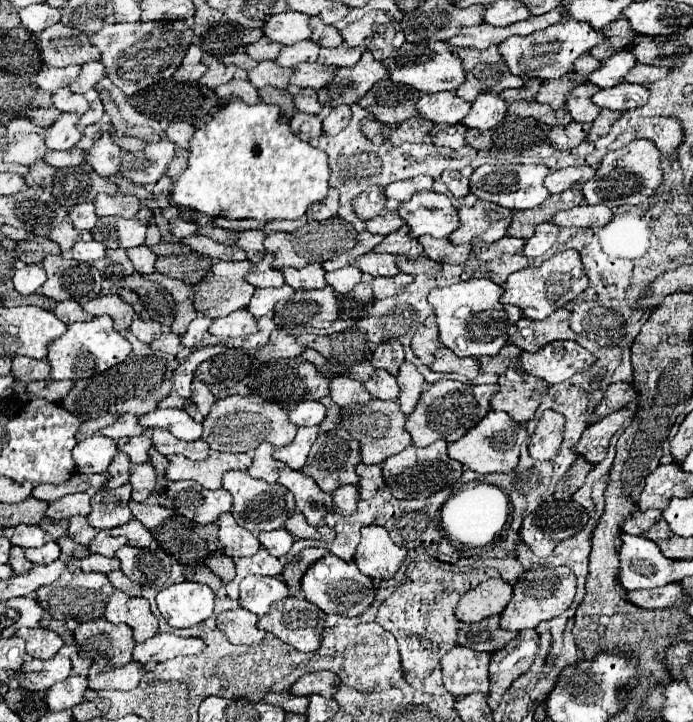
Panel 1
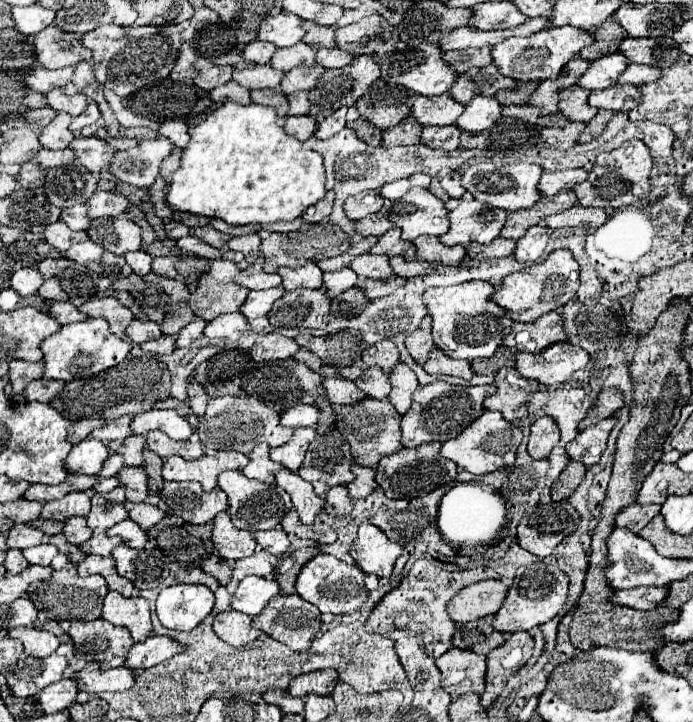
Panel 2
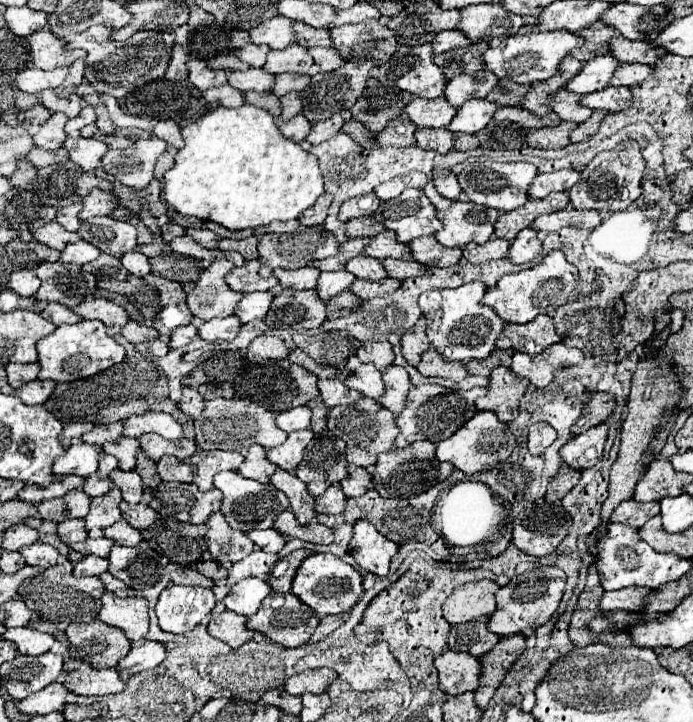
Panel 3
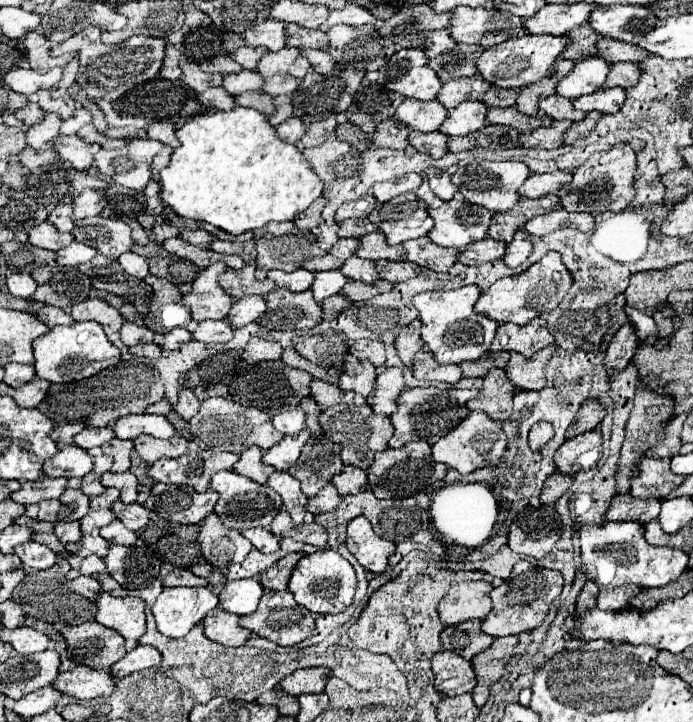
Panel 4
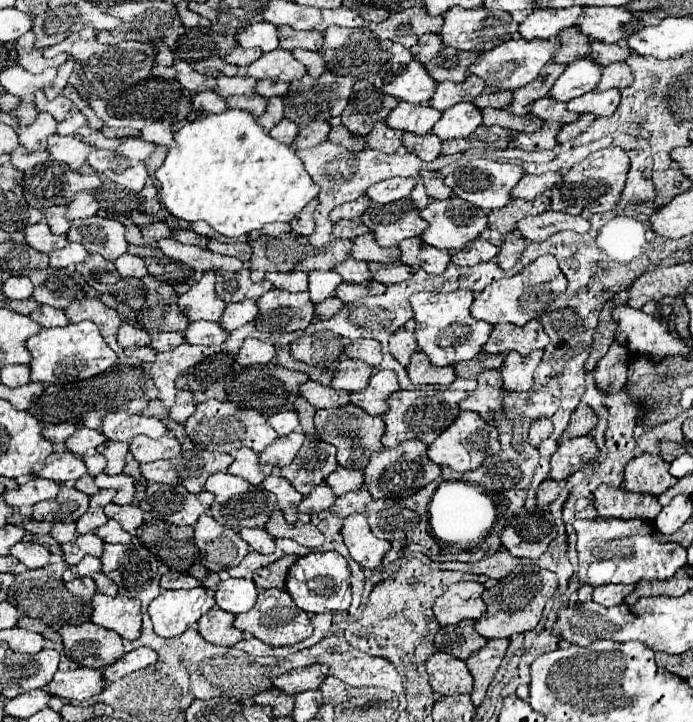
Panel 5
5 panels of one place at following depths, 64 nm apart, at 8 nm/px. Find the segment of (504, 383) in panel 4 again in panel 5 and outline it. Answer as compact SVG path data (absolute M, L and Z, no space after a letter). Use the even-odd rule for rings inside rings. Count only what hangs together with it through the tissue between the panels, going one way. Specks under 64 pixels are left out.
M484 370L478 376L478 388L460 402L460 408L478 412L486 422L494 422L504 414L504 410L498 408L498 400L502 400L504 394L506 390L498 388L498 370Z

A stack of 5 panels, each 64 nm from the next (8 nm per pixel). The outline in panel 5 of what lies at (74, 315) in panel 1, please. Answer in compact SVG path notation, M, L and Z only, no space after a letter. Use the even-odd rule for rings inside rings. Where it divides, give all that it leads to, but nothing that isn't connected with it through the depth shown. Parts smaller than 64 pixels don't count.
M40 306L36 312L30 314L30 318L32 318L34 322L38 322L40 326L44 326L44 328L70 324L68 318L66 318L66 314L64 314L62 310L58 310L58 308L52 308L52 306Z

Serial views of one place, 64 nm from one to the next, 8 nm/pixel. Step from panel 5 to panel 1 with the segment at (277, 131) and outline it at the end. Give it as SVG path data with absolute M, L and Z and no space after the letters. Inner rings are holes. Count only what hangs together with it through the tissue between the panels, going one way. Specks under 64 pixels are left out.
M298 112L290 120L290 126L306 142L310 142L312 138L318 138L318 136L324 134L322 120L320 120L320 116L314 116L314 114L302 114L302 112Z

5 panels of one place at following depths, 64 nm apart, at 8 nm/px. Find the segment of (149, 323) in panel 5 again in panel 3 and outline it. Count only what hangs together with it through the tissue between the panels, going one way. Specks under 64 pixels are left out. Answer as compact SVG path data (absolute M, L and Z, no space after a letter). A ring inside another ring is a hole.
M148 274L144 280L148 284L152 284L160 294L162 308L160 308L158 316L152 320L152 326L162 336L170 336L174 332L174 328L192 322L192 314L186 306L186 292L184 292L182 284L166 280L162 276L154 276L154 274Z

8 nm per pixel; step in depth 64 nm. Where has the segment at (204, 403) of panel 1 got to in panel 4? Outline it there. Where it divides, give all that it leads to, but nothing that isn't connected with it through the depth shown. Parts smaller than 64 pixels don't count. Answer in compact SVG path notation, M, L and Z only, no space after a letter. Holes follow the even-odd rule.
M182 388L180 390L180 400L174 406L174 410L184 418L190 420L198 410L200 410L200 400L194 396L194 392L190 388Z

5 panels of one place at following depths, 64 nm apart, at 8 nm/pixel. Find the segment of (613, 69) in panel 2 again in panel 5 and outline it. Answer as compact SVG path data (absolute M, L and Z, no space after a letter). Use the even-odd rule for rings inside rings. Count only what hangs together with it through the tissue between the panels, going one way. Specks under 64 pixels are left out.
M590 58L576 60L576 62L568 64L564 74L556 80L556 84L552 88L552 96L562 102L578 98L586 92L596 90L600 76L602 76L602 64L592 62Z

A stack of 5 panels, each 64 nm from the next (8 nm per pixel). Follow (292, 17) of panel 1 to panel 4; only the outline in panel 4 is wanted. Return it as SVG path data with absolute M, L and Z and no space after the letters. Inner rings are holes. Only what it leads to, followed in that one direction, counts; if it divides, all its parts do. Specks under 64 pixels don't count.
M266 20L254 24L244 32L246 46L262 46L266 50L282 50L286 46L286 24L278 20Z

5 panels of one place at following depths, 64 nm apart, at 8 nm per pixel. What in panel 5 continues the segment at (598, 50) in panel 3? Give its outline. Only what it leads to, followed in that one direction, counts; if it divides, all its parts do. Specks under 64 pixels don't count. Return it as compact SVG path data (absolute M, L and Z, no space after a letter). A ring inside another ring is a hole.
M576 26L562 30L562 34L558 34L558 40L562 46L560 46L558 54L554 56L554 62L570 64L574 60L590 56L590 40L592 38L586 38L586 34L582 34Z

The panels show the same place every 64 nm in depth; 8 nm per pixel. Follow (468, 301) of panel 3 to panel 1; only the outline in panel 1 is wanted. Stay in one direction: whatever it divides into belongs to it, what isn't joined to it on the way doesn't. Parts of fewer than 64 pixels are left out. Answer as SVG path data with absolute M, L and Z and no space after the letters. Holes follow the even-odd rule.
M472 278L468 282L458 282L446 288L432 290L428 294L428 302L434 306L434 312L438 316L440 342L446 348L454 350L454 354L458 356L480 358L498 354L508 338L514 334L518 320L522 318L522 310L500 302L502 290L502 286L484 278Z

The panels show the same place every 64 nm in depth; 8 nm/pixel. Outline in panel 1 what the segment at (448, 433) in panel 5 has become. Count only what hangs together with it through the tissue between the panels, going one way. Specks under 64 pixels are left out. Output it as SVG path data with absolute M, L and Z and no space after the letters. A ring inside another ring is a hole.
M488 412L482 422L470 428L458 442L448 444L448 456L462 462L470 470L478 474L494 474L494 472L512 472L520 460L520 446L522 442L530 440L530 432L520 424L514 422L506 412Z

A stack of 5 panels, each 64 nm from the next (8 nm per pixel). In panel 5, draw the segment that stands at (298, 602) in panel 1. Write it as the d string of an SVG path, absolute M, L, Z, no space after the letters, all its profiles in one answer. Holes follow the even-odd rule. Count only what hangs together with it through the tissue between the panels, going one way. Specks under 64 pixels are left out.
M276 588L260 590L254 608L246 614L238 614L234 620L234 626L238 630L250 632L254 638L272 646L290 646L312 634L310 614L306 614L304 610L298 610L298 606L294 606L294 600L286 590L276 590Z

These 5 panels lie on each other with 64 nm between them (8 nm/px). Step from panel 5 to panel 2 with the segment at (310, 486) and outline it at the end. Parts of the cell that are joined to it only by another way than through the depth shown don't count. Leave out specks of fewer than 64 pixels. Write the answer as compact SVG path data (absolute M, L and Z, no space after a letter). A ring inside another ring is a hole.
M330 430L310 442L306 458L298 468L298 474L314 486L318 496L324 496L336 484L348 484L354 480L350 466L354 456L350 454L350 442L338 432Z

